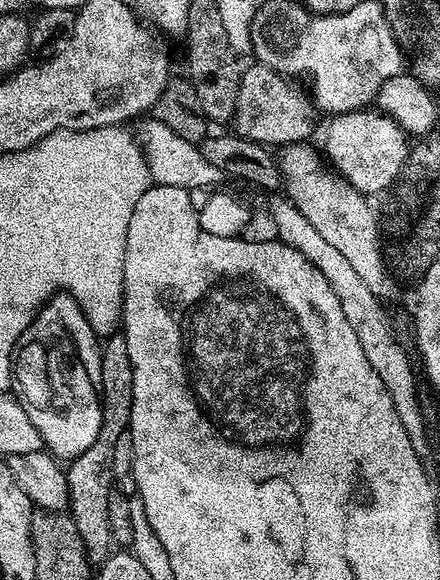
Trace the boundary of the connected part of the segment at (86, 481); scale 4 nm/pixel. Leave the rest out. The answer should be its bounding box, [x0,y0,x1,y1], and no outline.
[65,332,136,564]

